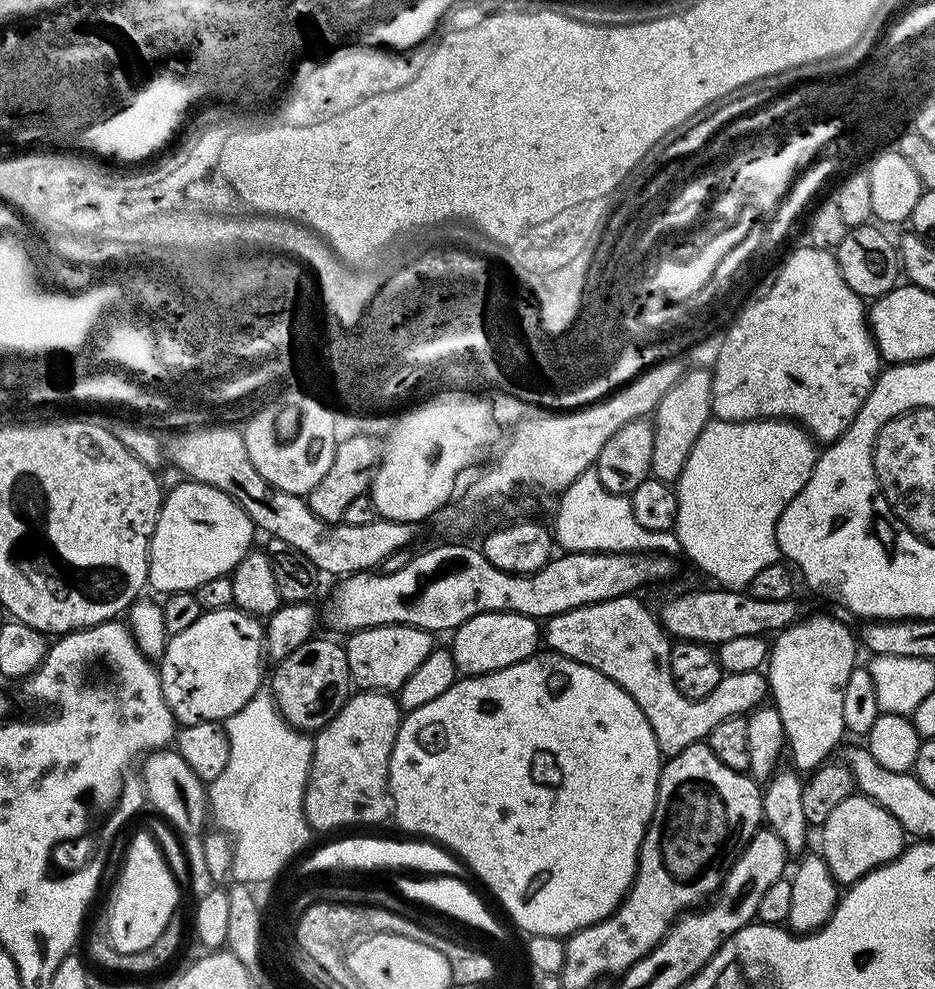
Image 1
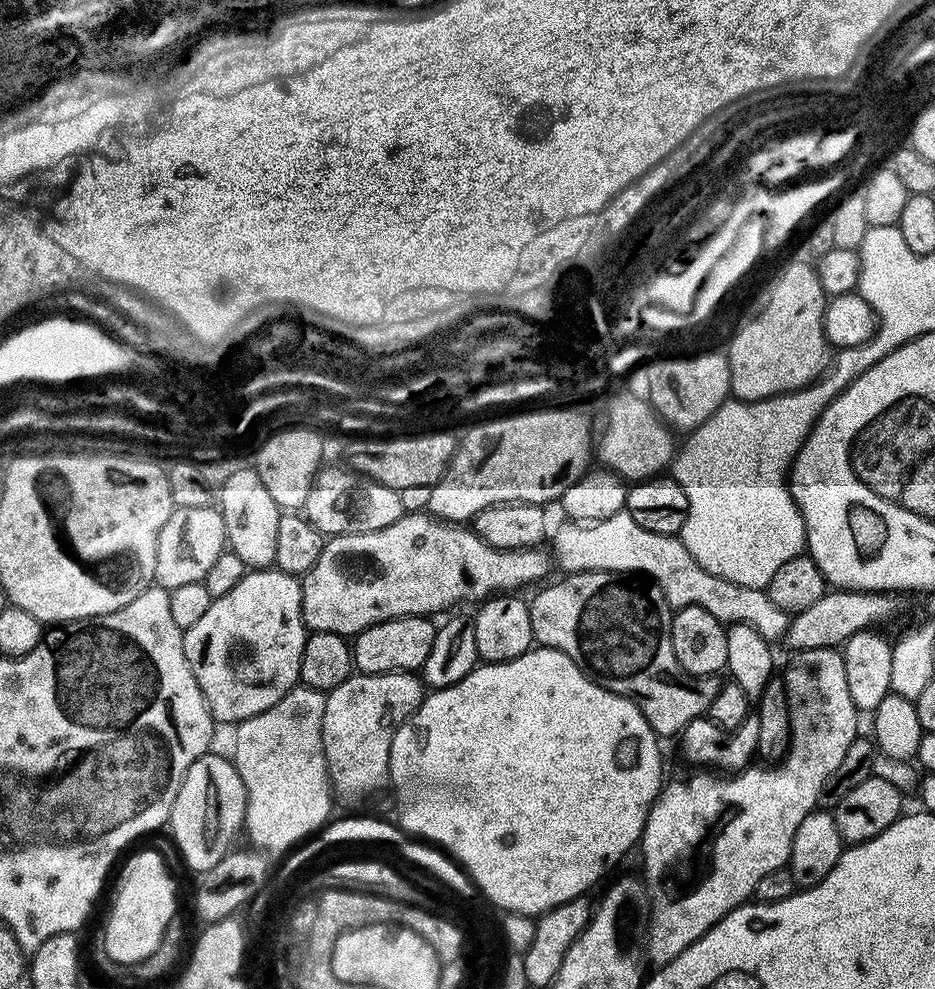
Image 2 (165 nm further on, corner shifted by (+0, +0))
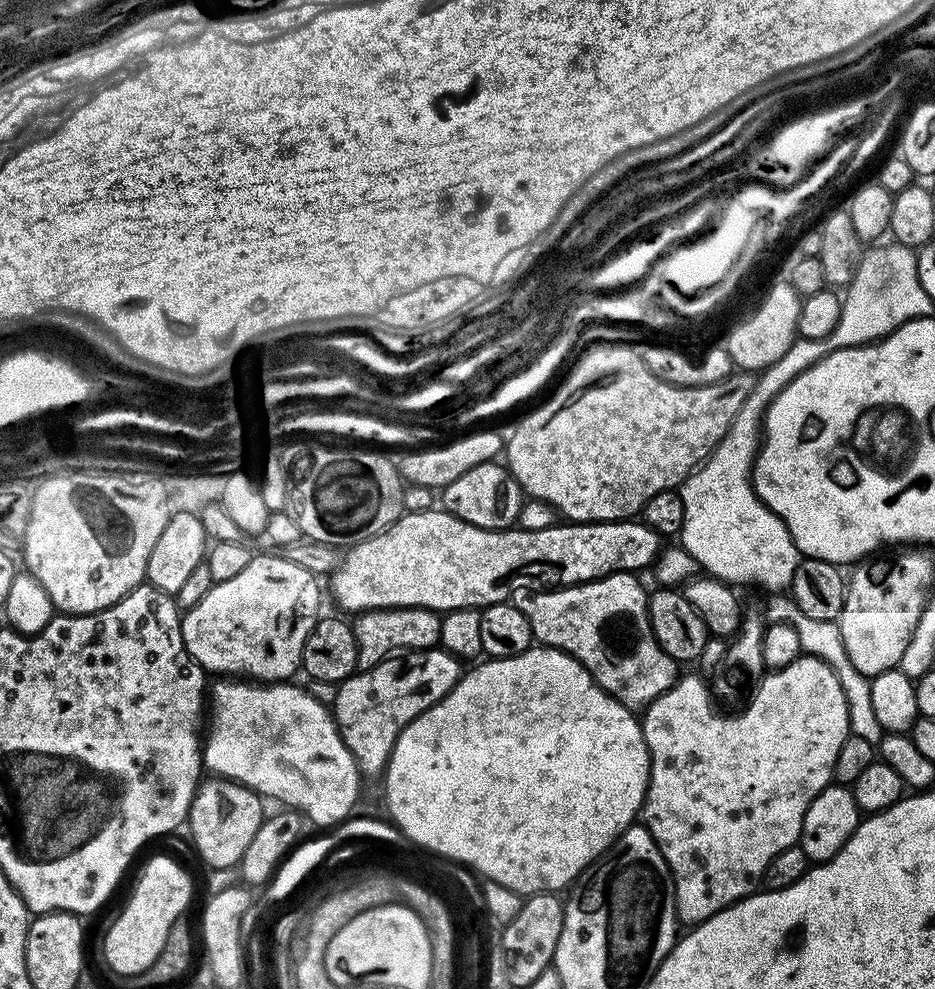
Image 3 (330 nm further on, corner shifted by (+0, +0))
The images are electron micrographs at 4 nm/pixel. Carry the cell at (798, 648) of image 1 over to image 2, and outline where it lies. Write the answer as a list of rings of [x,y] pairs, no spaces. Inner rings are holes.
[[[819,648],[817,652],[806,652],[797,655],[795,659],[796,661],[788,668],[788,676],[786,675],[789,716],[792,719],[792,734],[791,744],[783,759],[775,766],[762,766],[764,768],[749,766],[739,769],[735,774],[713,774],[708,770],[696,770],[693,771],[696,772],[693,776],[688,776],[685,780],[672,780],[669,784],[667,781],[661,787],[660,795],[657,796],[652,804],[652,808],[648,811],[648,817],[644,823],[644,835],[638,841],[638,848],[639,851],[644,851],[644,868],[648,871],[649,876],[647,876],[647,879],[649,881],[651,881],[650,879],[656,880],[656,892],[654,888],[654,903],[652,906],[652,922],[648,937],[648,958],[653,965],[669,964],[674,958],[678,958],[678,954],[682,954],[682,950],[686,950],[686,946],[698,942],[698,938],[702,938],[702,934],[710,931],[722,917],[730,914],[734,909],[739,908],[741,904],[745,903],[755,893],[758,881],[766,874],[770,874],[770,870],[778,870],[787,865],[792,853],[791,847],[794,845],[794,836],[798,831],[798,826],[819,805],[822,786],[826,783],[826,778],[830,778],[831,772],[841,764],[842,758],[846,754],[846,749],[850,746],[850,742],[854,742],[854,738],[858,734],[858,728],[856,728],[858,713],[854,702],[850,698],[850,690],[846,686],[846,666],[844,665],[843,655],[839,651],[830,648]]]

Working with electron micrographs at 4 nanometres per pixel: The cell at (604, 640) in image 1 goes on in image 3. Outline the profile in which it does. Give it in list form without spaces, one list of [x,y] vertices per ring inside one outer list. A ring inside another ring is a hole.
[[[619,572],[574,587],[540,590],[533,597],[529,585],[520,585],[512,592],[510,602],[526,616],[533,637],[541,645],[558,648],[573,656],[587,672],[591,672],[602,691],[610,693],[618,703],[630,709],[643,710],[676,683],[678,664],[662,650],[662,646],[658,646],[649,622],[649,593],[636,580],[639,579],[633,573]]]

